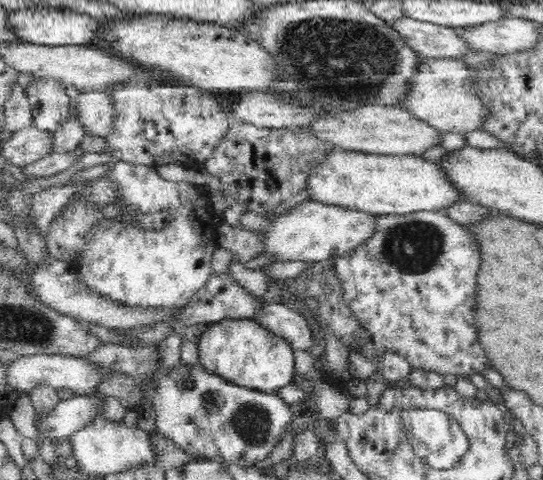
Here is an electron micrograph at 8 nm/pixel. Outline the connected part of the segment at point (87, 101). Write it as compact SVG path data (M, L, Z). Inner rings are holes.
M81 92L76 99L73 100L71 106L76 106L78 110L78 120L82 120L82 124L86 126L86 131L88 134L108 137L114 127L116 127L116 108L114 108L114 96L110 92Z

